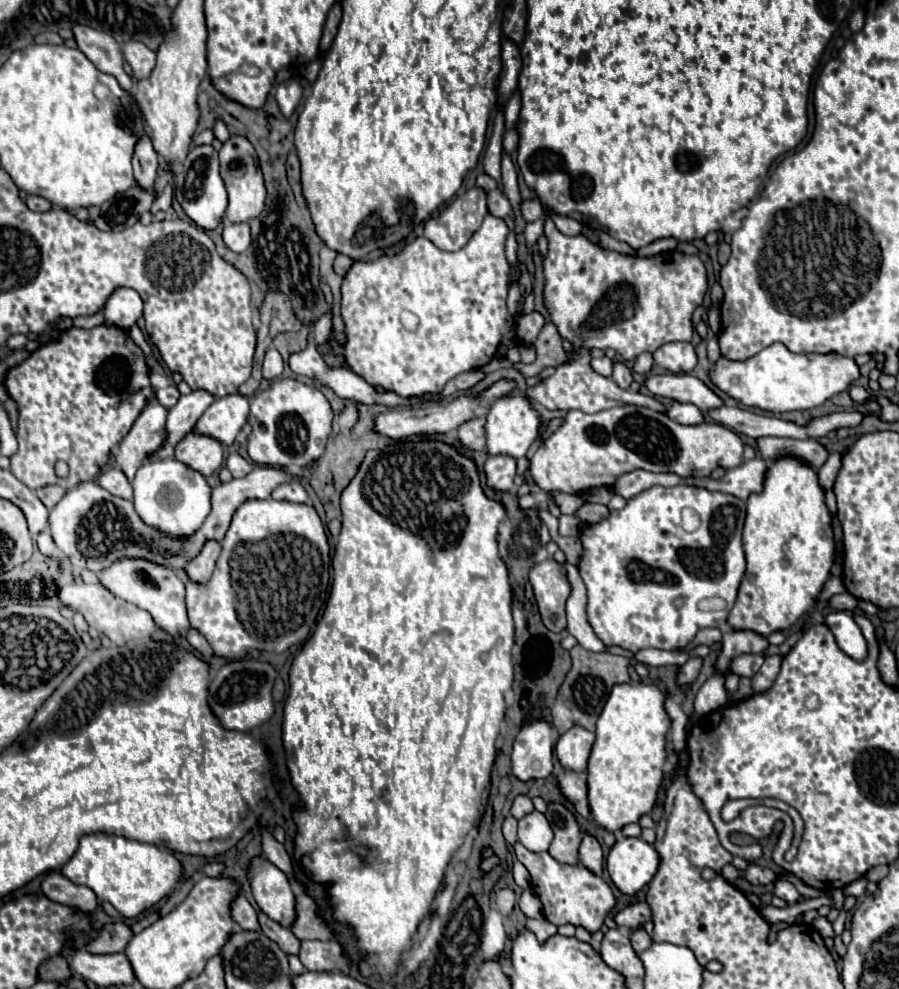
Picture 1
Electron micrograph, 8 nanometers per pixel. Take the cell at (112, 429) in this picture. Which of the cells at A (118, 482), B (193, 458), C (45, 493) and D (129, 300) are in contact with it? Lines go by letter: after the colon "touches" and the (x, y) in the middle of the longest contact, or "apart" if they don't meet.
A: touches (99, 472)
B: apart
C: touches (51, 484)
D: touches (115, 326)

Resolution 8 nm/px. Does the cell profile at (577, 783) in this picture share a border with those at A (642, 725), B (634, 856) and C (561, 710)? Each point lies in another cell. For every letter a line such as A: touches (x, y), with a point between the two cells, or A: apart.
A: touches (587, 794)
B: apart
C: apart

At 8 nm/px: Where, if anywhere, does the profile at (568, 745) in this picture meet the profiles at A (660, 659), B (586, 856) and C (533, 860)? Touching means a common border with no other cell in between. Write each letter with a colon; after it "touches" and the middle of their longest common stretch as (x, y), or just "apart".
A: apart
B: apart
C: apart

